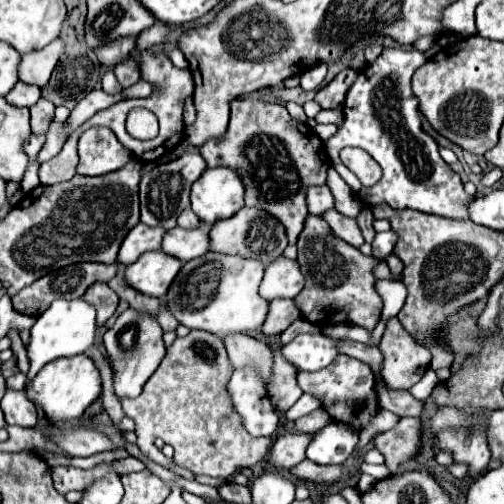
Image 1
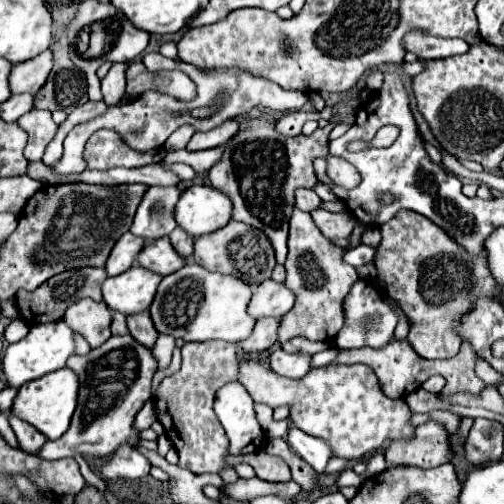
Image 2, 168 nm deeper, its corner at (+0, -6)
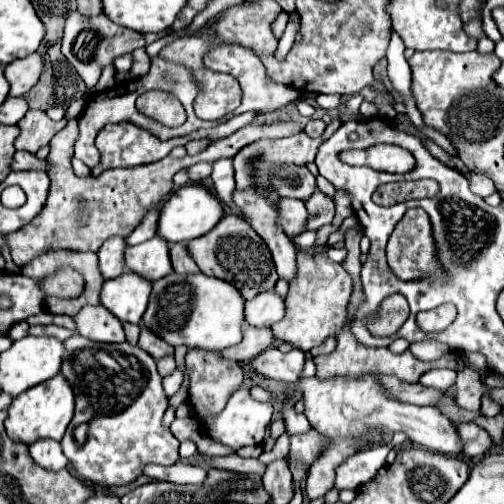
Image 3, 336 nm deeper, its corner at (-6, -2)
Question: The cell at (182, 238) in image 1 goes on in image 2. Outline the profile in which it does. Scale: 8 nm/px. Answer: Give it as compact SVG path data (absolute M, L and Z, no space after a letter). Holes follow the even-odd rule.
M161 237L157 241L147 243L135 261L139 267L145 267L157 275L169 275L185 265L185 259L181 259L177 253L173 253L173 247L167 237Z

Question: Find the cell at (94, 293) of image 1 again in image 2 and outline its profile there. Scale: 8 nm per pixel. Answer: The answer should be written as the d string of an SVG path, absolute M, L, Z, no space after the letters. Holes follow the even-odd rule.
M81 299L65 311L63 321L79 335L85 337L85 341L91 347L103 345L109 337L109 325L111 325L111 311L105 309L103 303L95 303L91 299Z

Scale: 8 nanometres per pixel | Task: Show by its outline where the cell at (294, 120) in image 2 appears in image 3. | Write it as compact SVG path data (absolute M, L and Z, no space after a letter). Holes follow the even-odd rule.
M289 119L289 121L277 121L277 123L265 123L255 125L249 123L247 127L235 131L229 137L213 141L203 153L185 155L183 159L165 157L161 161L155 161L151 165L139 165L131 169L107 169L99 177L77 177L71 169L71 155L73 155L73 143L77 139L77 121L69 121L65 129L61 129L51 139L51 151L49 157L53 169L49 171L51 187L45 201L45 207L41 213L29 221L25 227L21 227L15 233L7 235L7 243L11 247L11 257L15 265L25 267L31 259L53 251L53 249L65 249L65 251L99 251L105 239L113 235L127 237L143 219L143 215L155 207L163 197L167 197L173 191L173 175L187 165L201 163L201 161L217 161L223 157L235 157L239 149L245 145L259 141L259 139L279 139L289 137L303 131L303 127Z

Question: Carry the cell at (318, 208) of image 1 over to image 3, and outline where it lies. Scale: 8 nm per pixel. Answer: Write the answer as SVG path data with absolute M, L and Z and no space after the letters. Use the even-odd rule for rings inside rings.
M283 165L273 171L271 185L281 197L293 197L293 199L309 199L315 189L317 181L309 173L307 167L297 167L297 165Z

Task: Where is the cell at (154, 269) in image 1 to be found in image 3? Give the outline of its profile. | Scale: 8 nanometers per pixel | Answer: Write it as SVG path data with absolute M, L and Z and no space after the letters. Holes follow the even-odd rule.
M127 271L105 281L101 289L101 305L105 305L119 321L139 323L143 311L147 309L151 287L151 281Z

